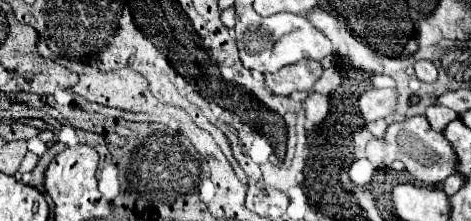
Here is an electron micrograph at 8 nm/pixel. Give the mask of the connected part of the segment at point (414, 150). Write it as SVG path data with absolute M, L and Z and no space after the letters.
M423 115L411 117L403 123L395 123L387 129L385 139L373 139L373 143L369 143L367 147L367 157L375 167L389 167L393 161L403 161L405 167L407 163L411 163L411 169L407 167L407 171L423 181L425 185L439 185L443 183L449 175L455 173L455 149L451 147L451 143L447 143L443 133L437 133L429 127L427 119Z

